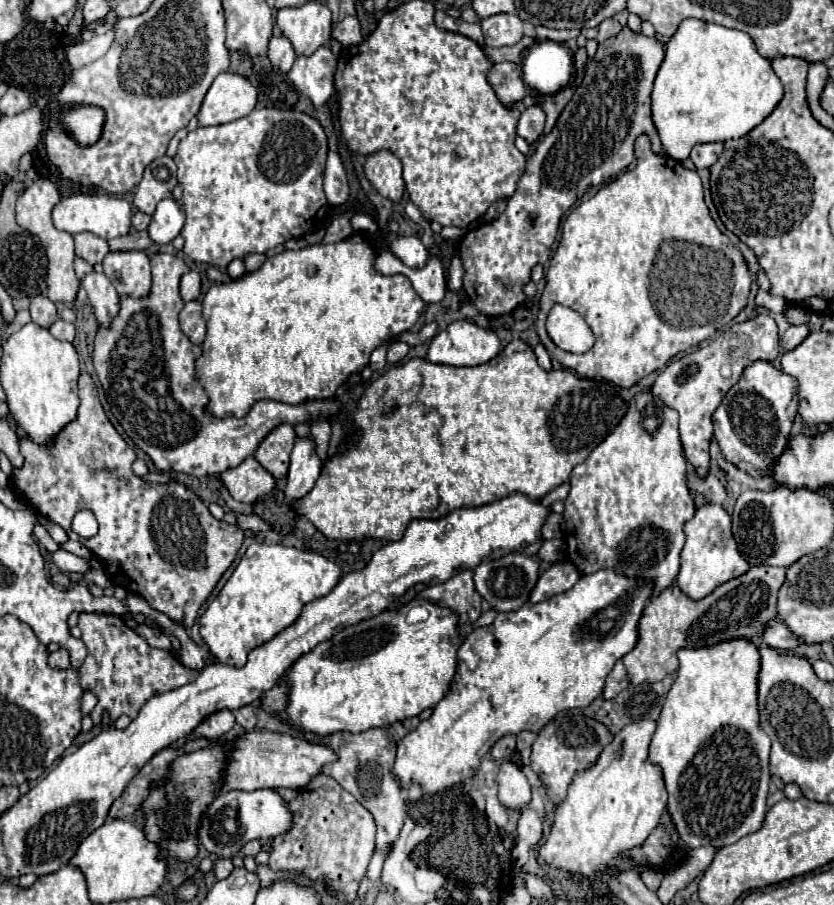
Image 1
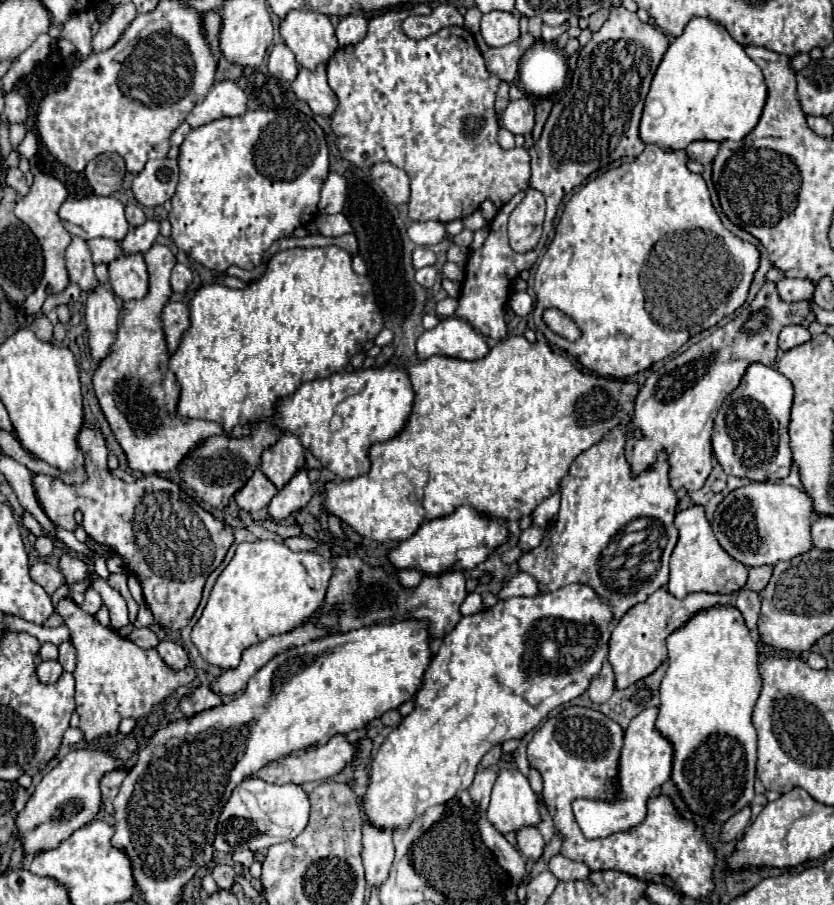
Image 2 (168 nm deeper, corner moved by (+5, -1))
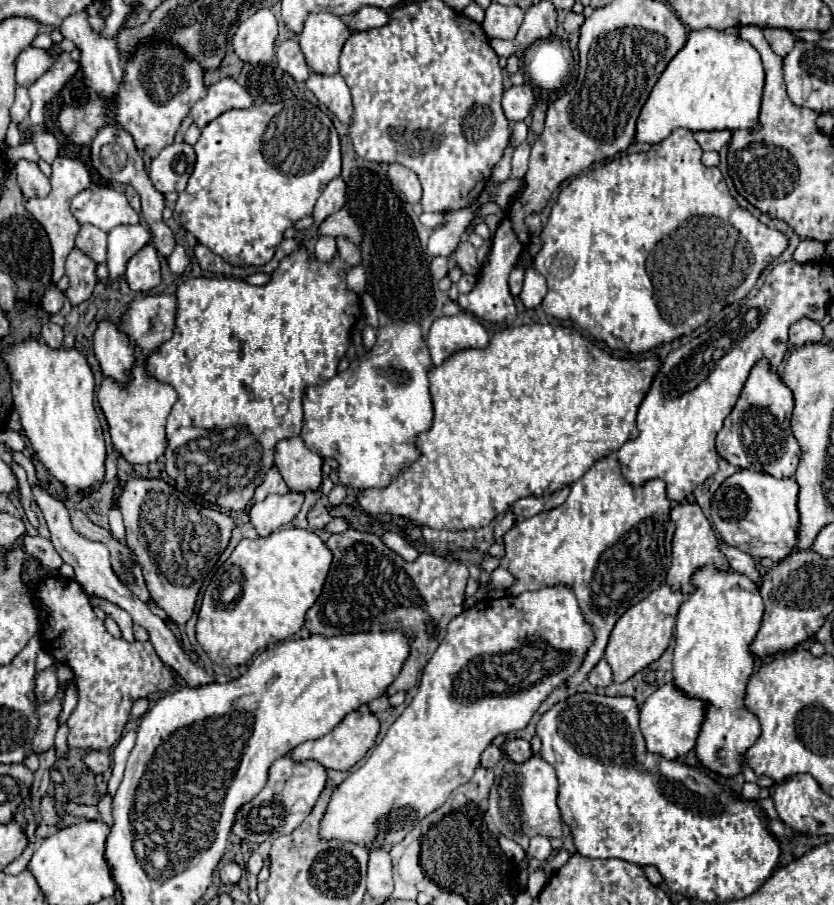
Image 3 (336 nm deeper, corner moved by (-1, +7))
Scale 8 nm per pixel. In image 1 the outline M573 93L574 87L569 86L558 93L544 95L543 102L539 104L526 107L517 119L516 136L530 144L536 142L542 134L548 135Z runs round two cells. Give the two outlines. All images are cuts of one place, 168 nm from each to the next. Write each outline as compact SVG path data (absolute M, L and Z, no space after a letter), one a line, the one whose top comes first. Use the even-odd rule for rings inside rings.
M569 86L560 90L558 93L544 95L544 99L542 100L543 102L539 103L546 115L546 122L543 131L544 135L548 135L549 132L553 130L557 118L563 112L563 109L567 106L567 103L569 103L573 93L574 87Z
M540 104L526 108L517 119L516 136L530 144L536 142L543 134L546 115Z

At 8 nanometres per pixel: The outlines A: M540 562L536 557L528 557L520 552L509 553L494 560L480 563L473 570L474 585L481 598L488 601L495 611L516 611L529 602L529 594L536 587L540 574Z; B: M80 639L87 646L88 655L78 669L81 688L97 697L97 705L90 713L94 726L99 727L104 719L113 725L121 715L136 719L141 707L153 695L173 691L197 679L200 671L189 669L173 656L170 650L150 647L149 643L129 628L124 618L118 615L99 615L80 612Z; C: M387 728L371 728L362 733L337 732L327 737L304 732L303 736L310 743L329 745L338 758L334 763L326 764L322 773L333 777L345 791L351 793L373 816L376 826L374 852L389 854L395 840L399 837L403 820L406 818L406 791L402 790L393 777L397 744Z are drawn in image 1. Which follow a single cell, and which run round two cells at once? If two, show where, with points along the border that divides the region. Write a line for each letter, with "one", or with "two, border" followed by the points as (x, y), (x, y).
A: one
B: one
C: one

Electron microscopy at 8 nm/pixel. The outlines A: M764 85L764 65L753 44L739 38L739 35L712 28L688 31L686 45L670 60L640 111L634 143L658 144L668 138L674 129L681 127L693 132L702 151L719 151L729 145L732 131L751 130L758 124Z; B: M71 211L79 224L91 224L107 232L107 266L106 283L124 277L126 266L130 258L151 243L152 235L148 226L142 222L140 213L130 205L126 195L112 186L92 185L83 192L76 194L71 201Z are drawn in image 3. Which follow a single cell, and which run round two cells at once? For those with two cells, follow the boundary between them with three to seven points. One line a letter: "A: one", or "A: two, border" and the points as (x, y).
A: two, border (731, 131), (729, 129), (700, 129), (693, 132)
B: two, border (141, 222), (119, 224), (107, 233)

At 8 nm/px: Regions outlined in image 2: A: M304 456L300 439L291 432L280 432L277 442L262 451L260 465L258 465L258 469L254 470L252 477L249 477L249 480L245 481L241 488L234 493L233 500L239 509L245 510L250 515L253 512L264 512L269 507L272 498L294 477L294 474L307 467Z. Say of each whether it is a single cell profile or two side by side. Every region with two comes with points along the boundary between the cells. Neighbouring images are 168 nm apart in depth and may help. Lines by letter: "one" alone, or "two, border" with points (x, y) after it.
A: two, border (258, 469), (270, 480), (279, 490)

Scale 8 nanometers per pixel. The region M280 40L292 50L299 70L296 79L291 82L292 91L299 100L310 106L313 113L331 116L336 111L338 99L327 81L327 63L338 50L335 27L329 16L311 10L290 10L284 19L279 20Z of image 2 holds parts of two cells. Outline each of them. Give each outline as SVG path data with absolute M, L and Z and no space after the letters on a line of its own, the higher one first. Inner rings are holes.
M290 10L278 24L278 38L292 50L299 67L315 69L317 64L328 63L338 50L335 27L326 14L311 10Z
M327 63L317 64L315 69L299 67L291 87L294 95L310 106L313 113L330 117L336 111L338 99L328 86Z

